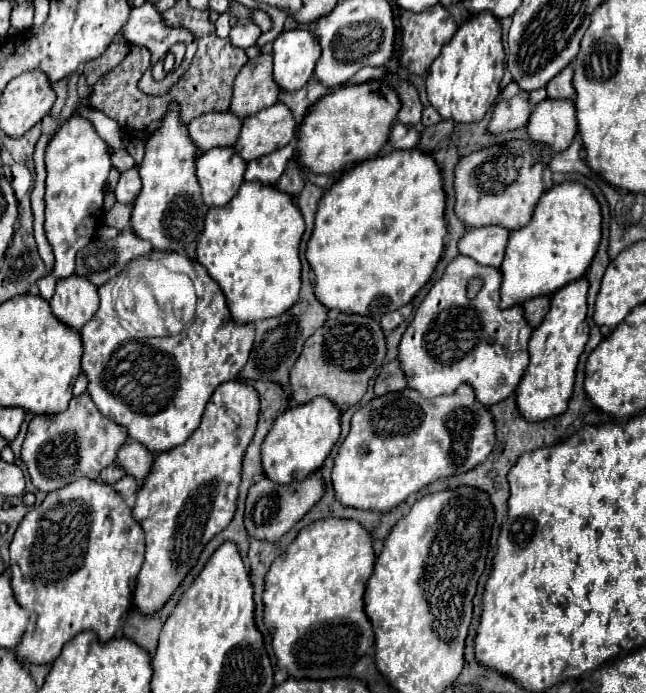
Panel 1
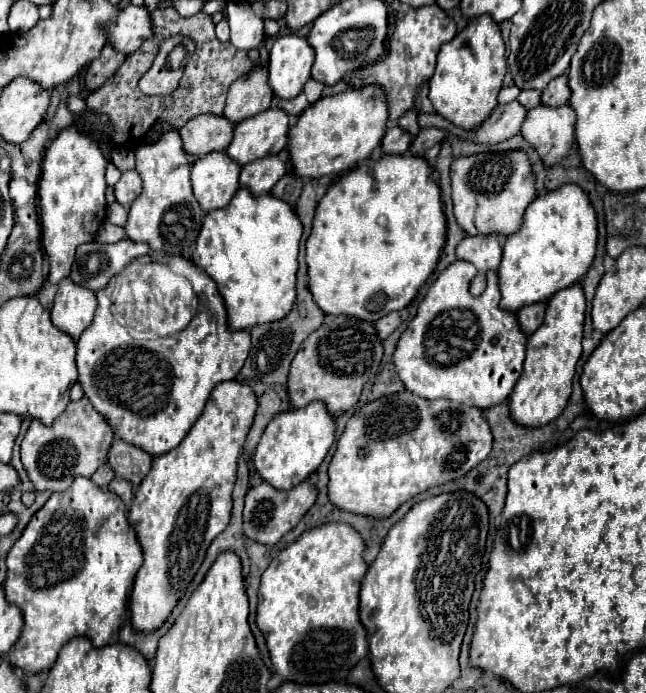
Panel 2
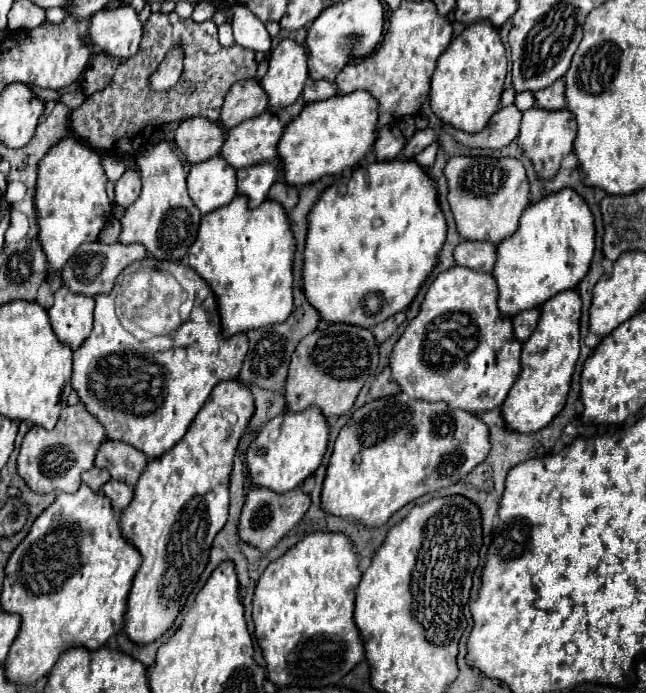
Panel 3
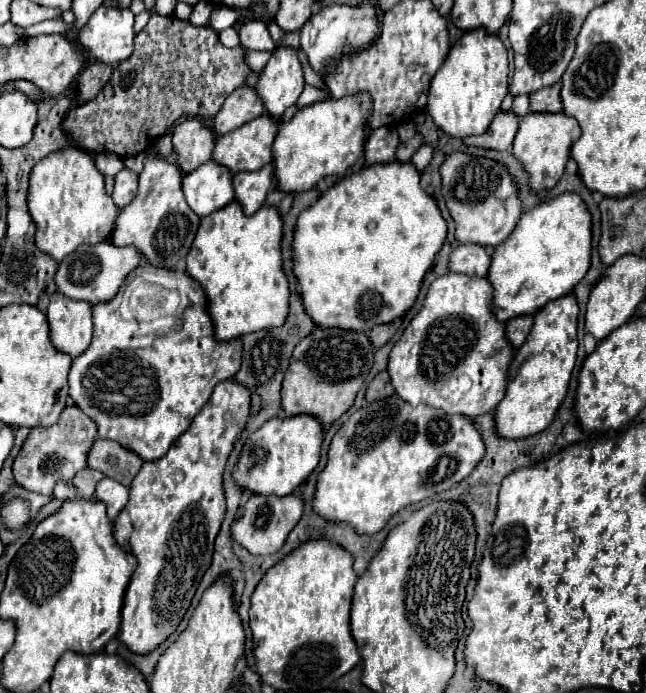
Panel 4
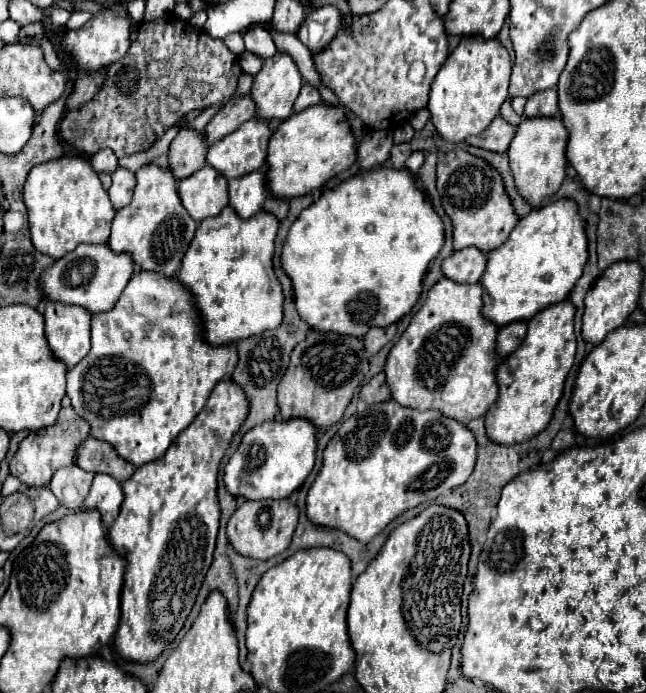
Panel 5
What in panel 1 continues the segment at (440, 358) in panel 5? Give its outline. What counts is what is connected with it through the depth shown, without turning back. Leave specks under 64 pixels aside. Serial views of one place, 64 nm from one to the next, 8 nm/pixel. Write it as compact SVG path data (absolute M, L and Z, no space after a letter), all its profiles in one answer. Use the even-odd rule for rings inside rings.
M460 254L446 266L444 276L430 288L428 296L416 310L398 346L398 360L410 388L418 390L426 398L436 398L442 394L452 394L462 382L466 382L476 390L476 398L484 406L502 402L518 388L530 362L526 346L532 334L532 326L524 318L522 306L500 308L500 284L502 284L500 268L490 266L484 268L478 262L472 262L472 258L468 256ZM474 278L482 280L482 288L474 298L468 298L468 282Z

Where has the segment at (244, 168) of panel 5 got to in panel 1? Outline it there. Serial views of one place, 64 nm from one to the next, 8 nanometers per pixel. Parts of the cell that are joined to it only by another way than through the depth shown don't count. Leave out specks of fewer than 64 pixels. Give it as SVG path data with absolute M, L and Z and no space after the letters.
M276 102L254 116L244 118L242 132L234 148L246 162L250 162L290 144L294 138L296 120L292 118L292 110L282 102Z

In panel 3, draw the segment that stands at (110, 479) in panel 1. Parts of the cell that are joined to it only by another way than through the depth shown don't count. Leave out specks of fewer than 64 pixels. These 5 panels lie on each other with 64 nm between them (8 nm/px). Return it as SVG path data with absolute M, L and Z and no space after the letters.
M92 468L92 470L88 470L88 472L82 474L82 482L86 482L94 492L100 492L102 486L110 480L110 474L106 474L106 472L108 470L96 470L96 468Z

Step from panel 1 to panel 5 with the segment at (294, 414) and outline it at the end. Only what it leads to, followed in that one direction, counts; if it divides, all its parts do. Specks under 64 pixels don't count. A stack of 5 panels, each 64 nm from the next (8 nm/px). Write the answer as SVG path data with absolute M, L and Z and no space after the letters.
M292 418L288 422L284 420L270 420L264 424L258 424L250 432L244 434L240 448L232 454L230 462L224 468L224 482L230 494L244 496L248 500L280 500L288 498L296 488L302 486L306 476L312 472L316 462L316 426L308 422L306 418Z

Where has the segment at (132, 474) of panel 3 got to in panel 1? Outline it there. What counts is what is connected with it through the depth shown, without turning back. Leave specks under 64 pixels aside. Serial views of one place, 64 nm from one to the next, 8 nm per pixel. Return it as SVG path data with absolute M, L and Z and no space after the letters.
M140 442L124 444L116 458L116 464L126 468L126 472L130 476L134 476L138 482L142 482L148 476L152 462L154 462L154 454L144 450L144 446L140 446Z

